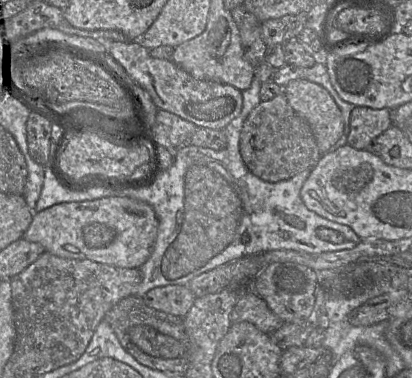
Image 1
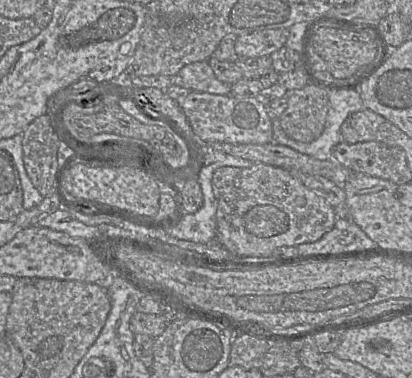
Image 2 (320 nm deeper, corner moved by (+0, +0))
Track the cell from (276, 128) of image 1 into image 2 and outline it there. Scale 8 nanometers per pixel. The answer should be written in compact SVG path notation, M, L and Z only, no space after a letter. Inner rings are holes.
M307 83L301 89L288 91L286 109L278 119L290 138L309 143L321 135L328 108L328 90Z

